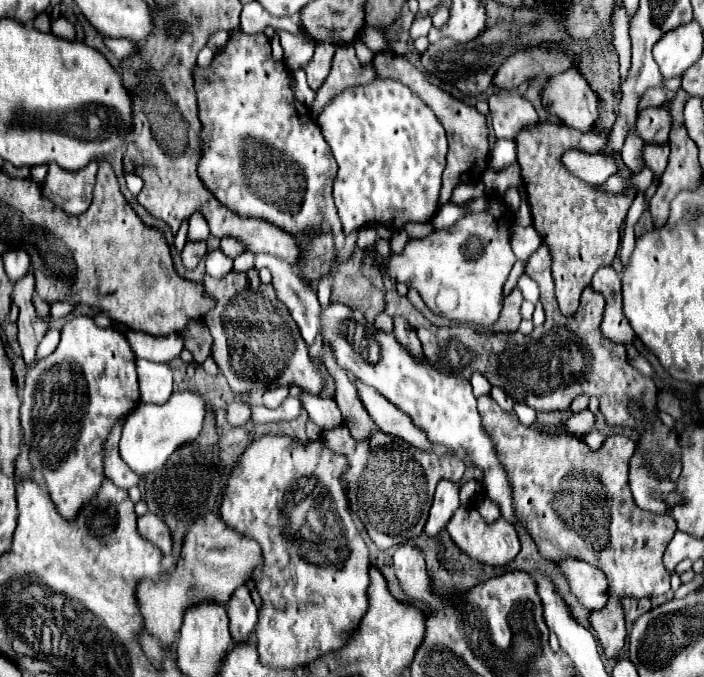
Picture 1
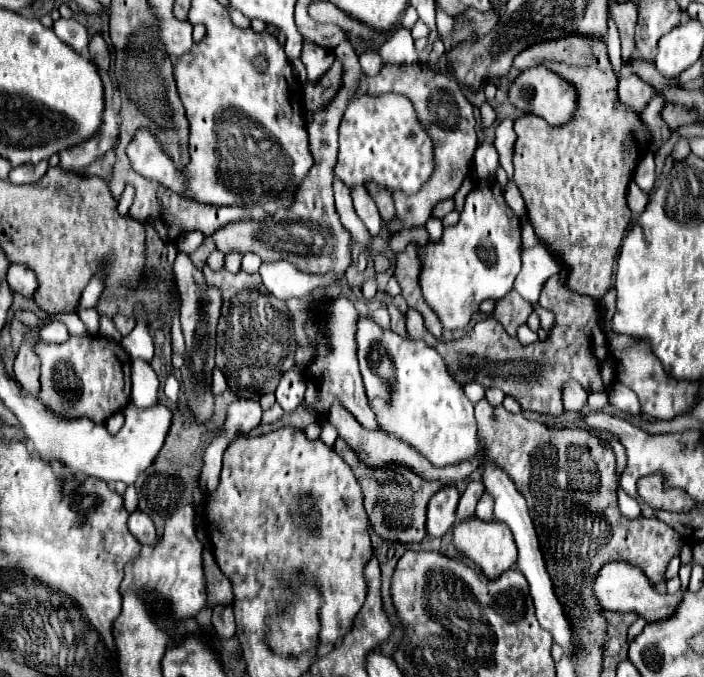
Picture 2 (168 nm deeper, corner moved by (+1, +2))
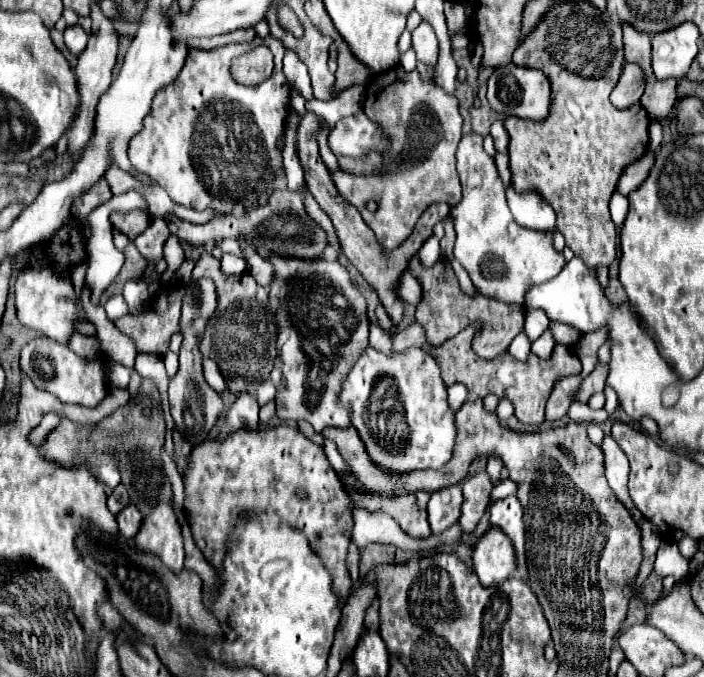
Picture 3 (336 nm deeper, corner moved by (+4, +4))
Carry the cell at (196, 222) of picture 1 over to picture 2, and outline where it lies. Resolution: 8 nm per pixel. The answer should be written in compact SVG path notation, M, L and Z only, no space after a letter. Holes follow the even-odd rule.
M191 230L191 232L187 232L181 240L179 240L179 250L181 252L185 252L185 254L193 254L199 246L201 246L201 242L205 240L205 234L203 232L199 232L199 230Z

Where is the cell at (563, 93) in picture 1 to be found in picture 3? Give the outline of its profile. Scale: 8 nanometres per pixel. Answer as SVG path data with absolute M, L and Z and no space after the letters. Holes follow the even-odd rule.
M516 64L498 66L488 80L488 102L490 102L492 110L496 110L500 114L510 114L510 116L528 118L528 120L542 120L542 116L546 116L548 108L550 108L548 78L540 70L522 68Z

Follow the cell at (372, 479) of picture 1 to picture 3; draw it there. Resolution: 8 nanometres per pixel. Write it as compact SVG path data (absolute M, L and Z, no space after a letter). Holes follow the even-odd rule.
M418 490L408 496L400 498L384 498L384 496L362 496L362 494L350 494L356 506L366 508L370 512L386 512L390 514L400 528L412 536L412 538L428 538L432 536L430 524L428 524L428 514L426 514L426 504L430 500L430 494L424 490Z

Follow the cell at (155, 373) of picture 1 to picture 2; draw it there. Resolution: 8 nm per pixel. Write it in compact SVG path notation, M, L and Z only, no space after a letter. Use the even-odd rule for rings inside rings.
M133 360L131 368L131 380L133 380L133 392L131 402L137 408L153 408L159 402L159 376L145 360Z

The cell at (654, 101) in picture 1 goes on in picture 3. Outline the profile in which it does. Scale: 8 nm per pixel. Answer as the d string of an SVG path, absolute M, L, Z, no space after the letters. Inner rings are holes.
M624 64L620 80L610 94L610 102L620 110L638 104L640 96L644 94L644 84L644 72L636 64Z

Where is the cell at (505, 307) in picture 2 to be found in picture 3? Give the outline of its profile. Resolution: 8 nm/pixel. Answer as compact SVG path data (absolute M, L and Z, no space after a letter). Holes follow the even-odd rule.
M414 256L410 260L408 270L422 284L422 302L420 302L420 308L416 308L416 320L426 330L428 342L432 346L440 346L444 340L456 336L458 332L462 332L472 322L478 322L480 328L478 328L478 332L474 336L474 342L472 342L474 352L478 356L482 356L484 360L494 360L500 354L504 354L508 350L510 342L514 340L514 336L518 336L522 332L522 326L524 326L524 308L522 306L504 304L504 302L498 302L494 298L482 296L480 292L476 292L474 296L464 294L460 290L458 280L456 280L448 262L440 260L432 268L422 268L418 258Z

